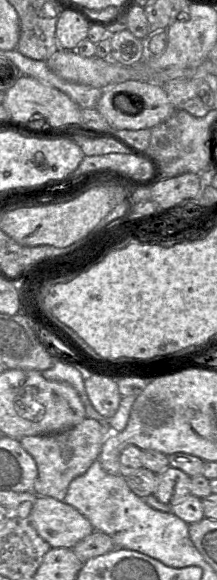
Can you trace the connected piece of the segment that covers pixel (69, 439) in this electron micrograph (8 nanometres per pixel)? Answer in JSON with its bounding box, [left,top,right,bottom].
[19,418,110,501]

